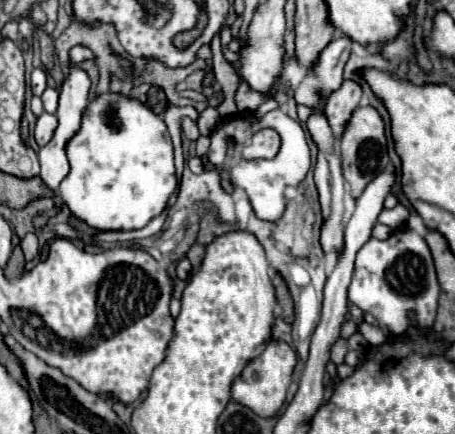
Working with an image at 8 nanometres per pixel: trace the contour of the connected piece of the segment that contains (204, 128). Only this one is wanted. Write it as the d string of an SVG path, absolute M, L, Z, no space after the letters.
M207 107L203 113L201 113L201 117L199 117L199 133L201 135L209 135L215 127L217 127L217 123L221 121L221 115L217 113L217 109L215 107Z

